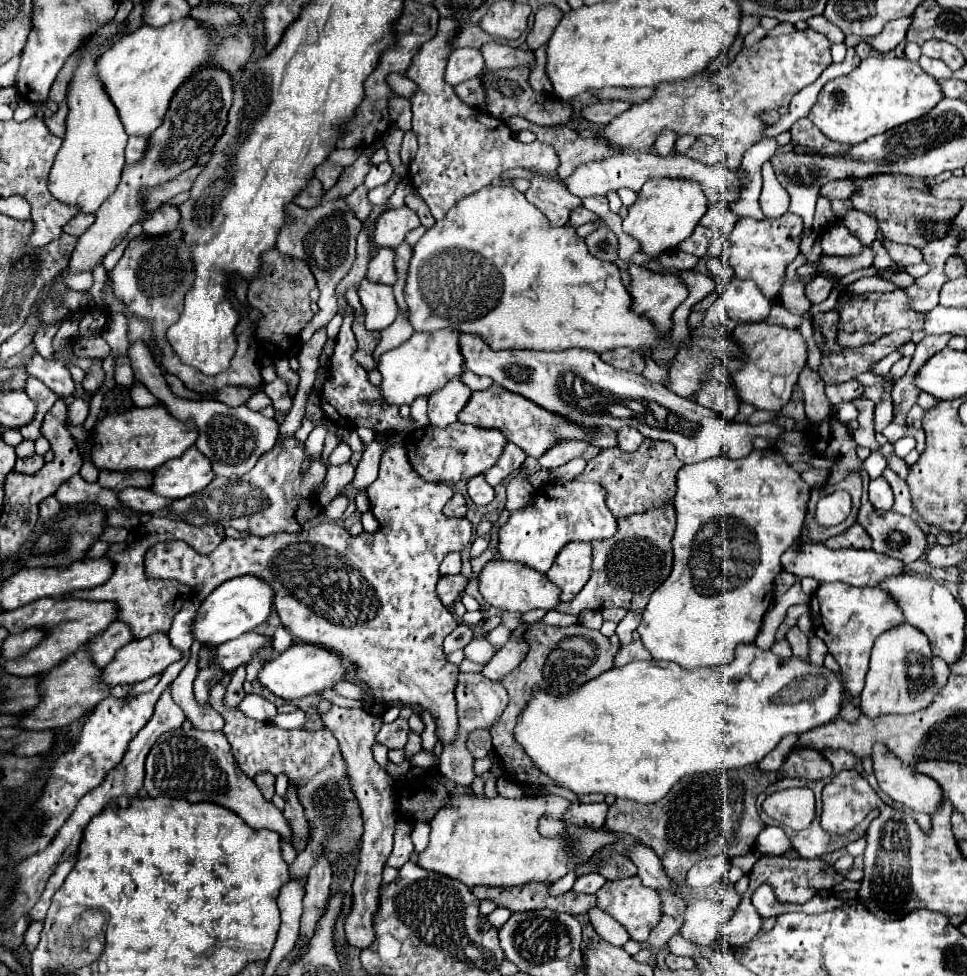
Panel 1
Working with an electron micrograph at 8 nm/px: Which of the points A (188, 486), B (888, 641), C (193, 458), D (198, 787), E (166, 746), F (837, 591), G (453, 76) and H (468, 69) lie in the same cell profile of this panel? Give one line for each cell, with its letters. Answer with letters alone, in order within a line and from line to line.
A C
B
D E
F
G H

